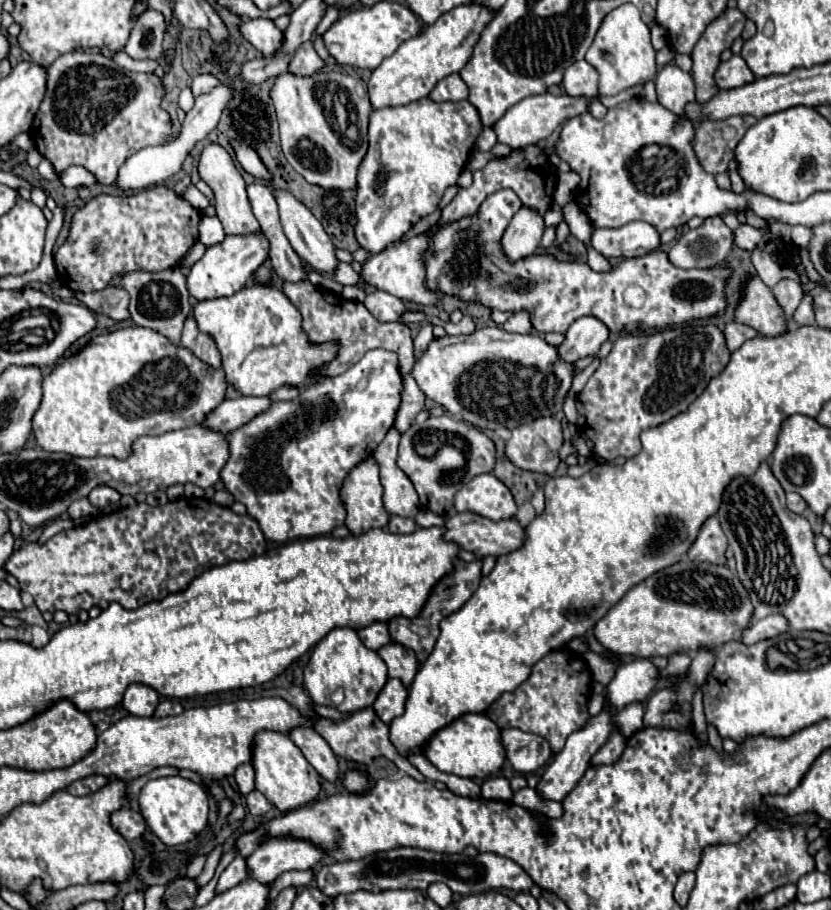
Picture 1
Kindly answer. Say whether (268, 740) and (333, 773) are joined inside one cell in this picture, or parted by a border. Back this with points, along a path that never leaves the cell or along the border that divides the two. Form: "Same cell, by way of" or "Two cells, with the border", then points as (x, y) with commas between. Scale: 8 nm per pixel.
Two cells, with the border (288, 734), (291, 741), (299, 747), (305, 759), (317, 771), (321, 781), (324, 783)

